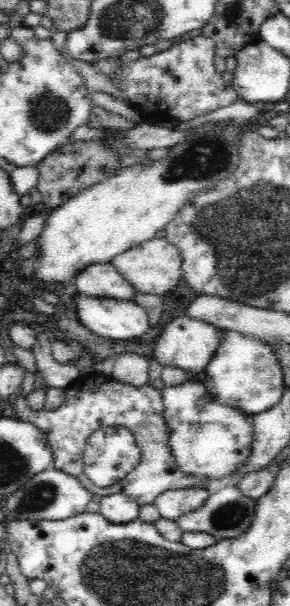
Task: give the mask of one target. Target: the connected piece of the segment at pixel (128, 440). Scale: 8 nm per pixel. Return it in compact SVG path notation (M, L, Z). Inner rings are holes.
M99 427L88 437L83 452L84 471L88 478L100 486L106 488L124 480L124 477L132 472L140 463L140 447L136 445L135 438L126 427Z

